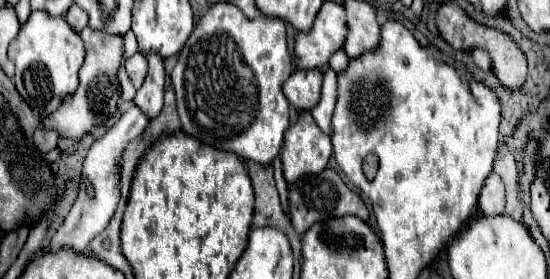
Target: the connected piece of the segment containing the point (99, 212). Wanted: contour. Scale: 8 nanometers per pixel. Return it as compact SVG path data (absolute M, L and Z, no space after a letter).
M132 107L128 113L124 113L114 127L108 129L108 133L104 137L100 137L88 151L86 159L84 159L84 167L82 167L82 175L86 179L92 181L94 185L94 201L90 201L84 193L74 201L68 217L64 219L64 223L58 227L58 231L54 233L52 241L50 241L50 249L56 251L60 247L70 247L74 251L84 251L86 245L90 243L90 239L98 233L102 233L106 229L106 223L110 223L118 199L120 199L120 185L118 185L118 165L120 165L120 155L124 151L124 147L136 139L138 135L144 133L144 129L150 125L150 119L146 119L146 115L142 115L142 111L138 111L138 107Z

